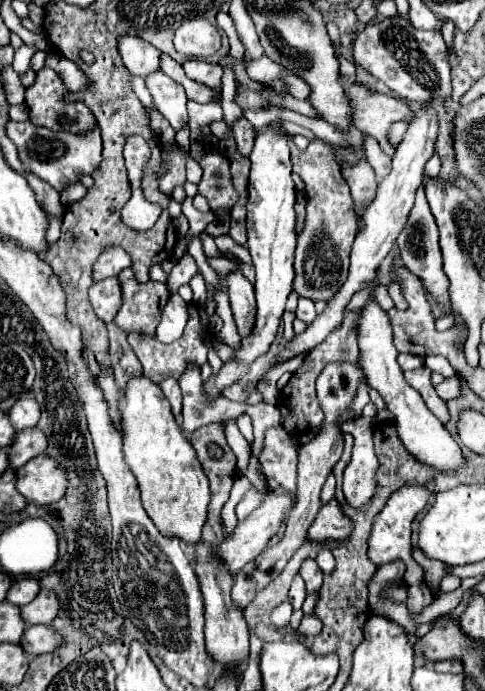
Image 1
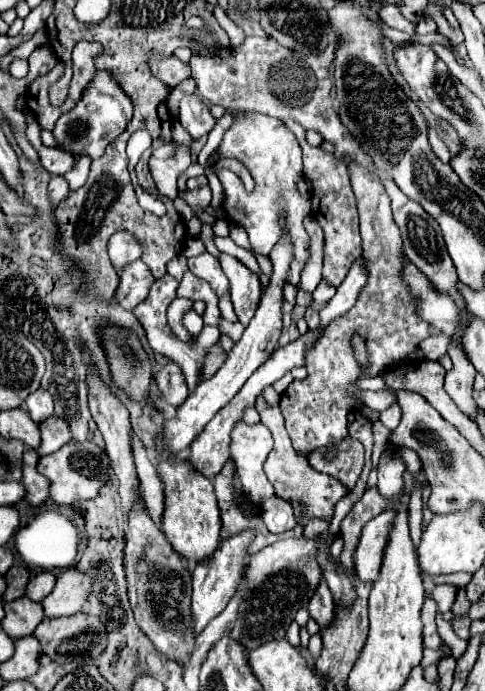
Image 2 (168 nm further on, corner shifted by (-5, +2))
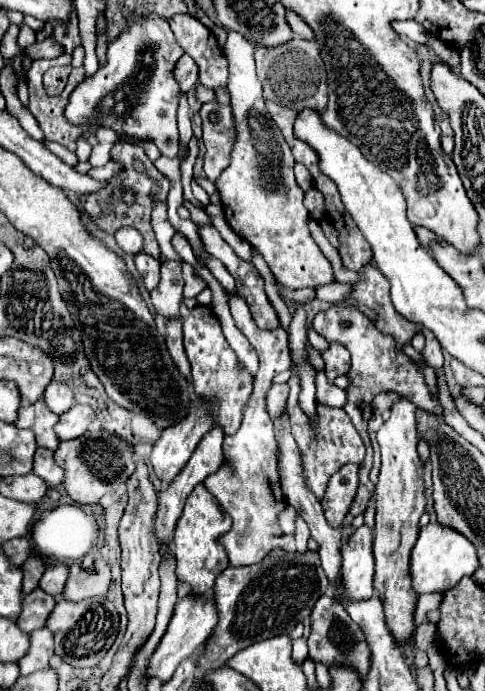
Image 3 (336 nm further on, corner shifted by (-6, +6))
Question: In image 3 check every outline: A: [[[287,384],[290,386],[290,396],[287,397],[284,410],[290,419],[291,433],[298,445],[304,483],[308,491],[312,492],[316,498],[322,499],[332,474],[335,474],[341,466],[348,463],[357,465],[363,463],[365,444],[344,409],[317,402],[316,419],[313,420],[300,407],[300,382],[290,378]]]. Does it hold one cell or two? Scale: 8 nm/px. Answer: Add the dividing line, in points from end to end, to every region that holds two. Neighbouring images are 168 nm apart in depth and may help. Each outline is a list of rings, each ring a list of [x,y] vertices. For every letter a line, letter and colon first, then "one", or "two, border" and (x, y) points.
A: one

